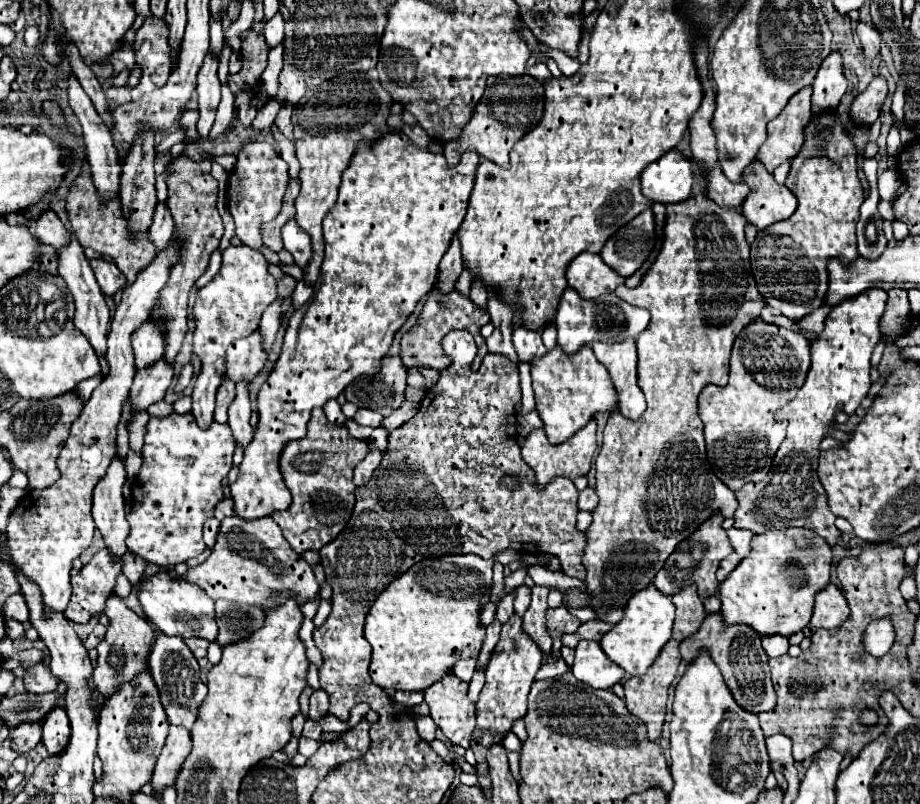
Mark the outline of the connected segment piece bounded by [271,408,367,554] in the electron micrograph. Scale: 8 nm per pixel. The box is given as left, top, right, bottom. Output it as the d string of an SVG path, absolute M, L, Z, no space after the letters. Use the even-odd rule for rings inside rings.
M315 408L307 428L307 436L313 436L313 440L301 438L287 442L279 460L279 470L293 500L287 510L275 512L271 514L271 518L279 524L285 540L297 554L305 550L319 550L345 528L347 518L351 518L351 510L355 504L353 468L367 454L365 440L337 438L331 442L323 442L325 434L327 418L323 414L323 408Z

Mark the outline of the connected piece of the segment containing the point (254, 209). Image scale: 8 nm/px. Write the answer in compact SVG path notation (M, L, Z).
M255 142L241 148L237 154L237 164L229 176L229 188L227 188L227 204L229 212L237 226L237 236L243 244L259 250L263 246L259 226L263 222L271 222L281 210L281 200L287 188L287 164L279 156L279 152L267 144L267 142Z

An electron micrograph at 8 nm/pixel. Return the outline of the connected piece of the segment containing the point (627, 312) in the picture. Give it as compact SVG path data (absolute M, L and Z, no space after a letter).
M565 288L559 300L555 326L557 326L557 342L563 346L565 352L573 354L583 344L591 344L593 340L605 340L605 342L619 342L625 338L637 338L649 324L649 314L643 308L631 306L625 300L621 300L617 294L603 294L595 300L585 300L579 296L579 292Z

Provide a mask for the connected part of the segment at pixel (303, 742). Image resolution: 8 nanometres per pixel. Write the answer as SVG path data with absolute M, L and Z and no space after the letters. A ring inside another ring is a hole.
M301 736L299 738L298 752L310 758L318 748L318 741Z

